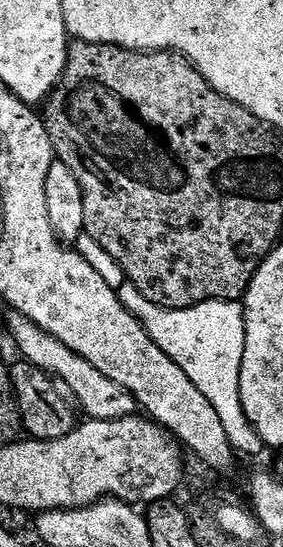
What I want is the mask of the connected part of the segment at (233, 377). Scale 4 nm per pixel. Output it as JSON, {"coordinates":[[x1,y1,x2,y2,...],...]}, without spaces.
{"coordinates":[[81,233,74,247,106,280,106,285,119,292,120,302,142,322,150,339,154,339,154,343,158,343,158,347,162,347,162,351,166,351,166,355,170,355,170,359,174,359,174,363,190,375,190,383,194,383,194,387,210,399,210,407,218,411,218,419,222,419,222,427,226,427,226,435,230,435,230,443,237,454,256,457,265,452,264,441,246,419,240,398,242,351,246,347,243,304,240,301,204,301,189,309,163,309,150,303,138,287,127,283,127,277,117,261,110,258,109,253,102,250,88,233]]}

